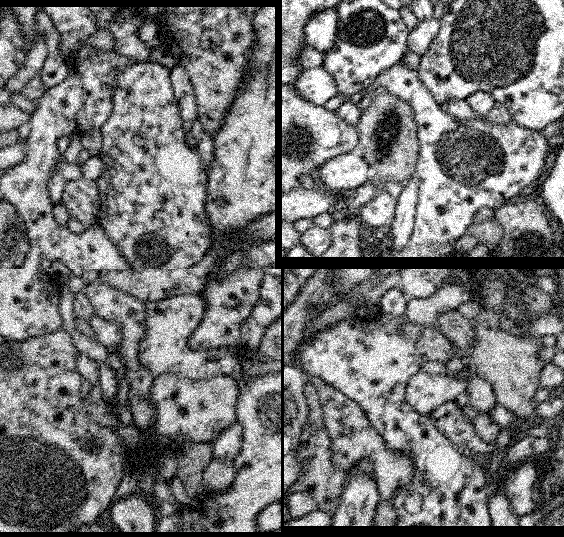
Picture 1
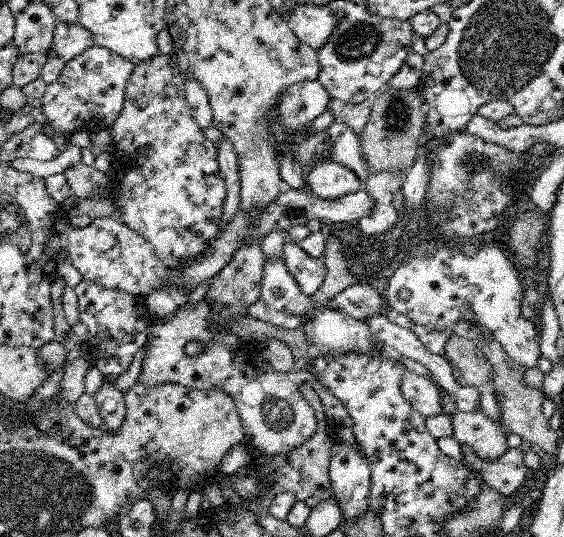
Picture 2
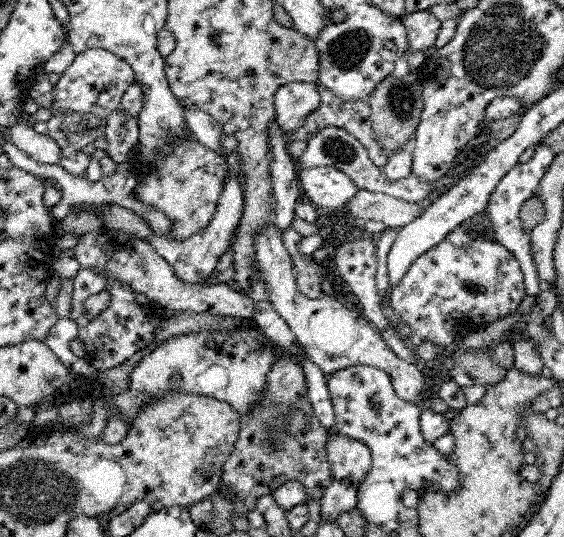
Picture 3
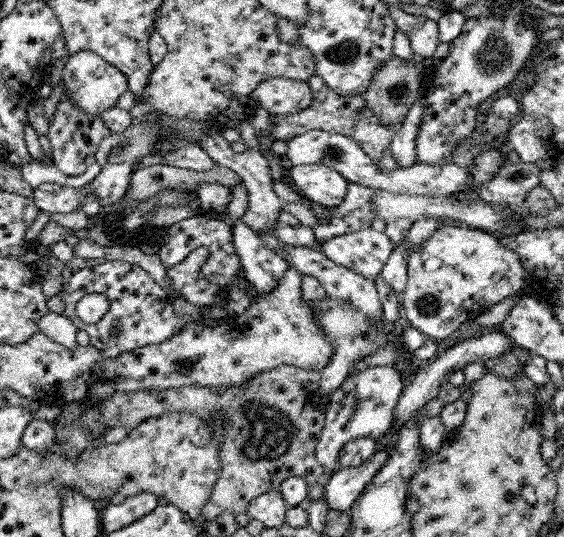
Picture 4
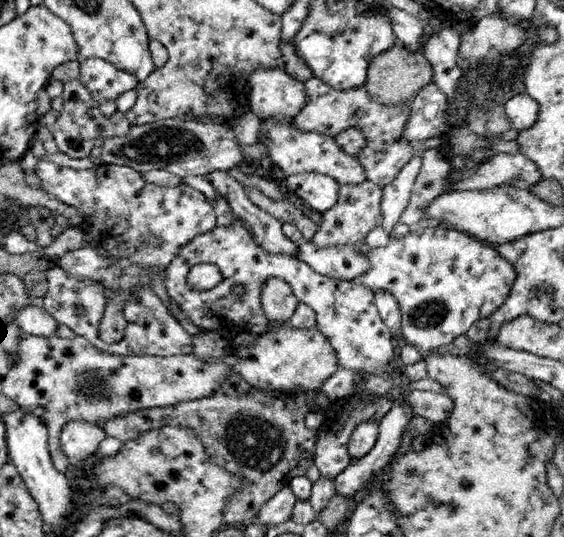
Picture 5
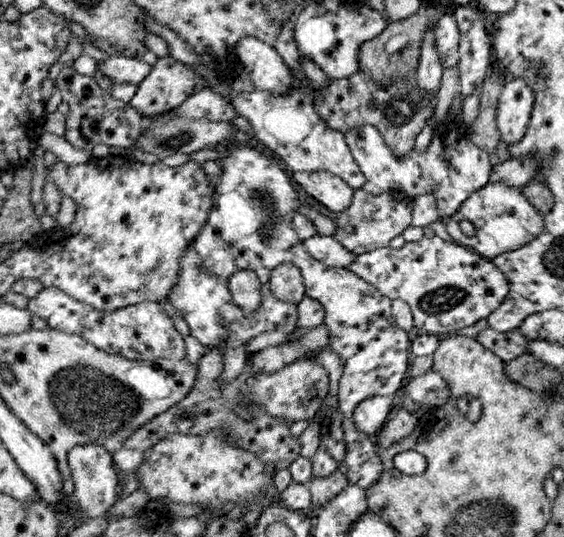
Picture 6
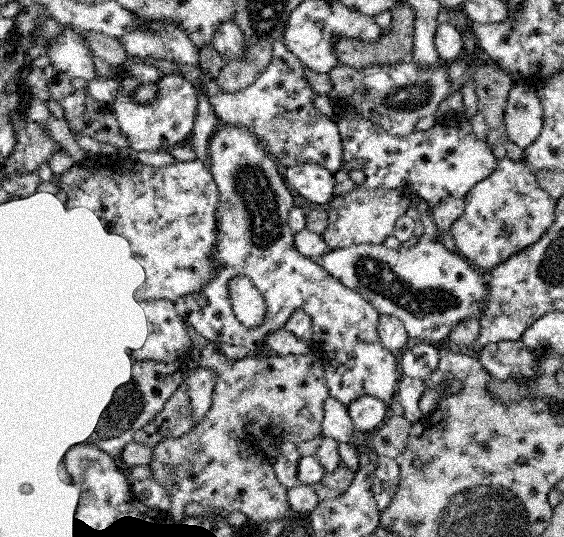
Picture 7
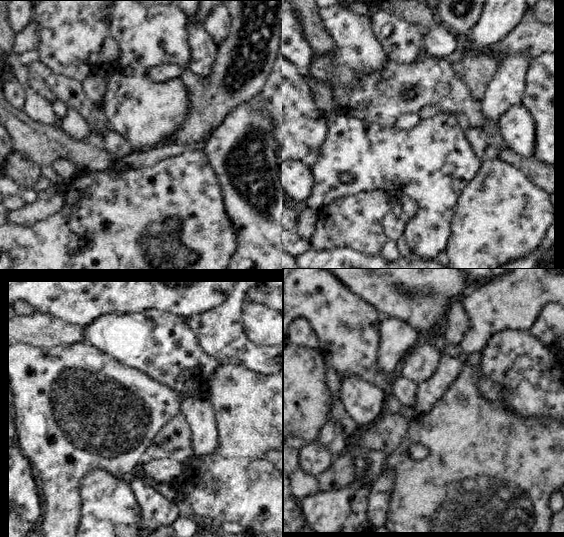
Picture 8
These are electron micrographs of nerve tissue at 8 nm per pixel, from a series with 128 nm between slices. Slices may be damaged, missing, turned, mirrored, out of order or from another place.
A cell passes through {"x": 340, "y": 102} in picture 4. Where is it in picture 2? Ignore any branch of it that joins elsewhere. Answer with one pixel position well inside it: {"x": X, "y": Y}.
{"x": 356, "y": 117}

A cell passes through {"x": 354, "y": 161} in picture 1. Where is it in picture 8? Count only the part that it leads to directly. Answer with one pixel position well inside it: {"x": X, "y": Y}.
{"x": 296, "y": 180}

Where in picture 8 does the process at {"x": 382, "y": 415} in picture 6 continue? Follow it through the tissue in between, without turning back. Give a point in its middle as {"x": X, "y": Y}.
{"x": 364, "y": 403}

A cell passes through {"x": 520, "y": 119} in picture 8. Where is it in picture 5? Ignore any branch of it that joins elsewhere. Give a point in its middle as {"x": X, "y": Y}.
{"x": 523, "y": 111}

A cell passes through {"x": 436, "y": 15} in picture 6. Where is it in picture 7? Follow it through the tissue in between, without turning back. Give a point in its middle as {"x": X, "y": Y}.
{"x": 395, "y": 46}

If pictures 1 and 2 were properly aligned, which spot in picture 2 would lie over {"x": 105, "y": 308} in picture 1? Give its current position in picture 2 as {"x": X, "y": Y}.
{"x": 99, "y": 314}

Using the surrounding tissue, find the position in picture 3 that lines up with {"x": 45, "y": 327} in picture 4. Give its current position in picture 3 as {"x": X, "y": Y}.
{"x": 40, "y": 333}

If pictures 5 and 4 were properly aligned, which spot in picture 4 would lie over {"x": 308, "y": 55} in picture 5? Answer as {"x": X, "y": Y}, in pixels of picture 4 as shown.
{"x": 304, "y": 50}

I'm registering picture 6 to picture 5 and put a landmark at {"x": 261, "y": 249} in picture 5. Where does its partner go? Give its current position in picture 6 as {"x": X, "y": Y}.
{"x": 265, "y": 240}

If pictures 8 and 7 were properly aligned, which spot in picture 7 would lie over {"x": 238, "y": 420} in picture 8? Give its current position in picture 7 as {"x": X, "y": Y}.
{"x": 229, "y": 407}

